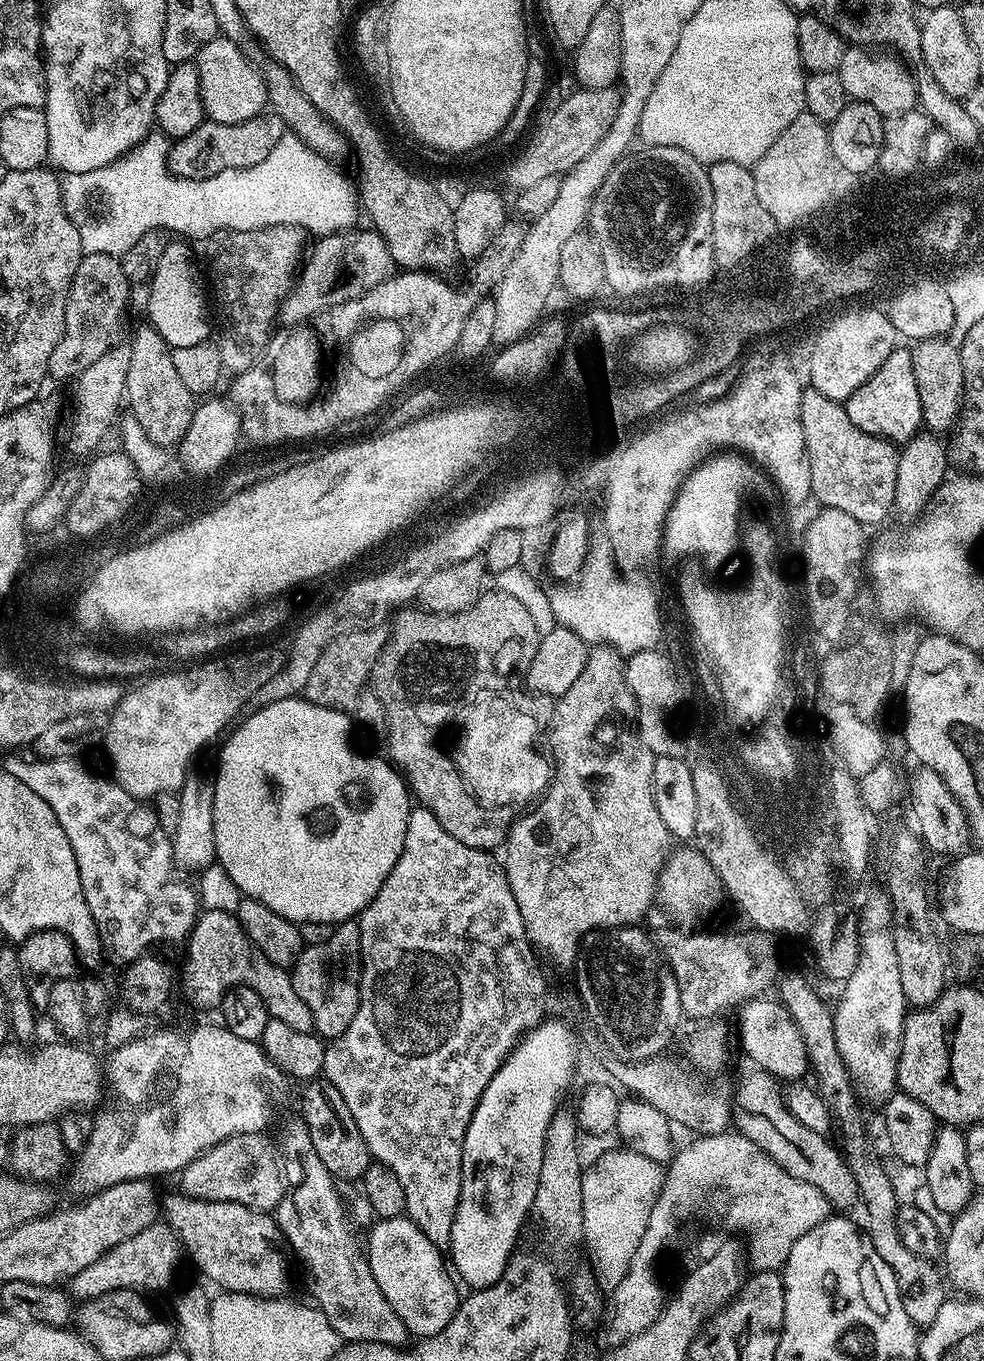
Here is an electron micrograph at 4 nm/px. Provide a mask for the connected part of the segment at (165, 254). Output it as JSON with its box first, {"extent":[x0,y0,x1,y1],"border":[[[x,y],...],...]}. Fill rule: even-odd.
{"extent":[146,243,210,349],"border":[[[165,243],[162,254],[156,261],[155,271],[151,273],[148,288],[146,315],[149,316],[147,319],[152,327],[158,330],[158,334],[162,334],[162,338],[171,349],[178,346],[194,346],[209,339],[208,308],[210,312],[206,288],[202,283],[202,272],[201,269],[200,272],[196,269],[191,250],[184,244]]]}

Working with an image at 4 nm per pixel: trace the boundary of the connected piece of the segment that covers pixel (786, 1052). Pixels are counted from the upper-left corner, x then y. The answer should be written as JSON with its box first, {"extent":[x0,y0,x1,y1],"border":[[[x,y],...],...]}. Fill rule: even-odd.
{"extent":[738,998,809,1082],"border":[[[755,998],[745,1001],[738,1008],[740,1013],[740,1044],[744,1052],[753,1060],[755,1067],[761,1072],[780,1082],[800,1082],[809,1075],[806,1042],[802,1042],[802,1034],[798,1026],[789,1016],[787,1008],[779,999],[764,1000]]]}

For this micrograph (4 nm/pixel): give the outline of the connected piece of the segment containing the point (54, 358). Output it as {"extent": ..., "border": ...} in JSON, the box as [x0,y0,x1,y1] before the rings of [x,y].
{"extent":[48,252,130,381],"border":[[[89,252],[80,257],[66,302],[64,336],[50,354],[48,371],[51,379],[71,381],[82,370],[94,366],[102,354],[121,343],[124,311],[130,308],[130,283],[117,257]]]}

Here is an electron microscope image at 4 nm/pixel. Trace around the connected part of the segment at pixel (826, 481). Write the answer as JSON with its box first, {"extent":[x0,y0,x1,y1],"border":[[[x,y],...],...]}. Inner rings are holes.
{"extent":[800,386,897,526],"border":[[[811,386],[805,387],[802,394],[800,417],[804,453],[810,462],[810,486],[817,505],[842,510],[842,514],[850,514],[850,518],[865,526],[882,523],[895,502],[897,445],[858,430],[841,401],[826,398],[826,394],[818,394]]]}

